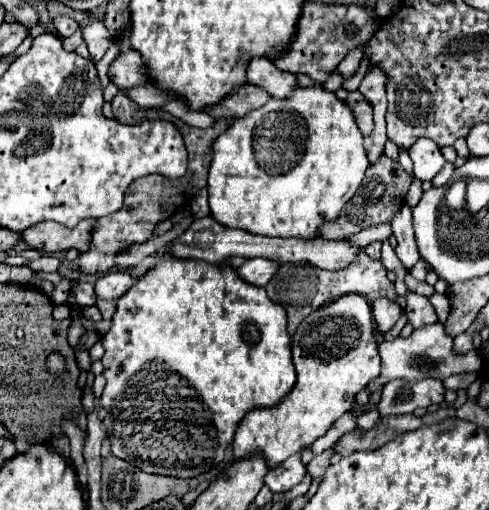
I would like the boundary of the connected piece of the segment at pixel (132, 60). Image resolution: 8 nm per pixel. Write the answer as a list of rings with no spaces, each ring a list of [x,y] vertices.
[[[134,50],[122,52],[122,54],[118,54],[110,62],[110,66],[108,66],[108,78],[112,78],[112,82],[116,82],[116,86],[120,90],[148,84],[148,78],[142,72],[140,54],[134,52]]]

